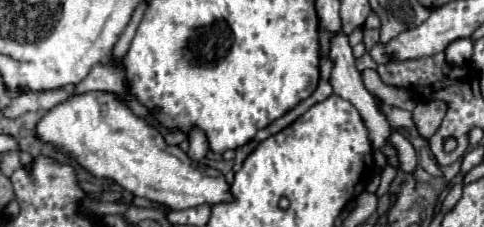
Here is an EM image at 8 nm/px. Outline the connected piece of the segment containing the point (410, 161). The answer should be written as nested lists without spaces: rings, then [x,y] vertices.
[[[394,131],[394,135],[390,137],[392,145],[398,149],[398,159],[400,159],[400,169],[406,171],[406,173],[414,173],[416,171],[416,153],[414,153],[414,147],[408,143],[406,137],[402,137],[398,131]]]

